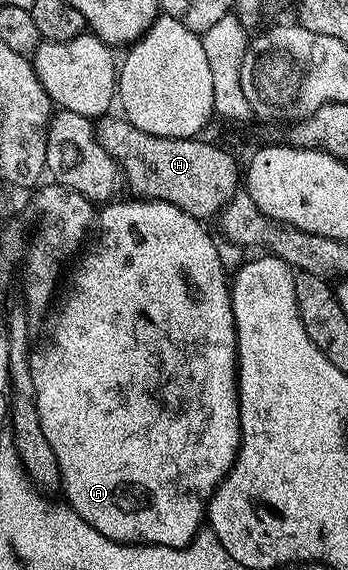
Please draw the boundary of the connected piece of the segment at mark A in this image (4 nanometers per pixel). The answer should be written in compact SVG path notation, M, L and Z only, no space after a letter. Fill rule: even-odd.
M130 197L127 203L118 202L111 201L97 212L94 240L92 235L77 256L74 272L66 283L66 292L62 300L61 295L57 300L58 311L51 310L45 316L46 336L39 347L37 344L36 353L30 356L32 385L36 385L36 409L40 413L40 429L44 429L48 445L52 445L62 474L61 494L66 494L65 502L81 519L117 543L187 547L203 526L210 496L222 484L222 478L230 472L234 458L238 456L238 334L234 328L230 289L227 280L194 279L194 266L213 268L216 259L210 253L194 256L194 239L186 235L188 217L176 209L176 205L137 197Z

